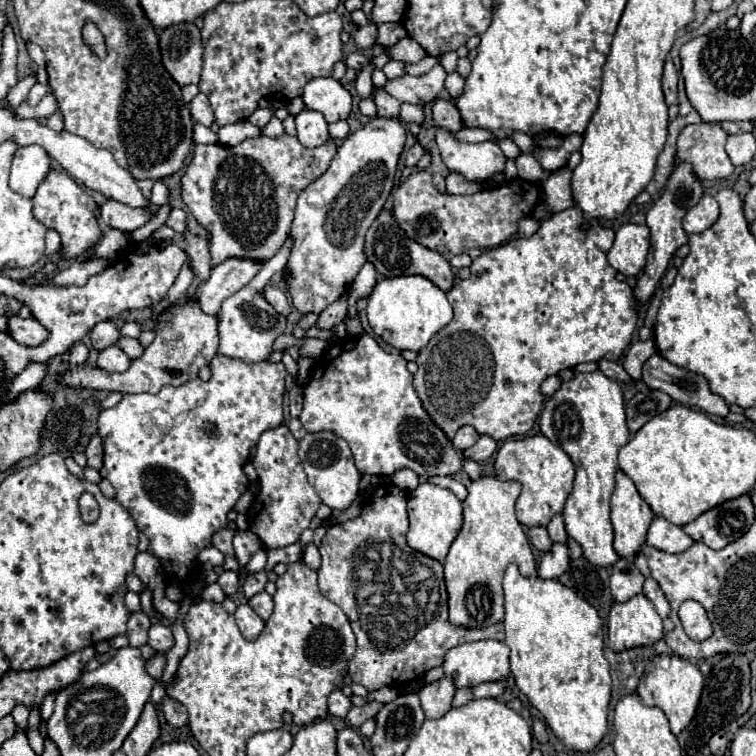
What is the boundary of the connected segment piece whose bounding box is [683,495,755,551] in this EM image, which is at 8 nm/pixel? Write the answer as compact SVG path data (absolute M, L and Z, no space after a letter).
M749 495L727 501L719 507L713 507L699 515L693 523L687 523L683 531L697 543L703 543L711 549L723 549L731 541L737 541L747 533L755 521L755 507Z

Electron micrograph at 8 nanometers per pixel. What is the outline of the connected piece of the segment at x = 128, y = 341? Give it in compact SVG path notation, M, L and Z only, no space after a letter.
M121 337L119 341L117 341L117 345L131 357L131 359L135 359L135 357L141 357L143 355L143 345L139 343L139 339L133 339L133 337Z

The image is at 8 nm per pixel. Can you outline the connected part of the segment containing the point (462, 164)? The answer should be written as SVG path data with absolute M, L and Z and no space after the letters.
M435 127L435 141L449 171L457 171L469 181L485 181L493 173L505 169L507 157L493 141L465 143L459 141L453 131L439 127Z

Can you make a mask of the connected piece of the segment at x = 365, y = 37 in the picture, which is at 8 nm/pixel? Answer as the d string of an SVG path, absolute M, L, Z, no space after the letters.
M369 21L365 27L361 27L361 29L357 29L357 31L355 31L353 39L355 39L357 47L365 49L365 47L375 45L375 35L377 35L377 25L373 25L373 23Z

